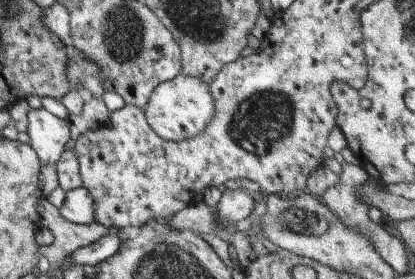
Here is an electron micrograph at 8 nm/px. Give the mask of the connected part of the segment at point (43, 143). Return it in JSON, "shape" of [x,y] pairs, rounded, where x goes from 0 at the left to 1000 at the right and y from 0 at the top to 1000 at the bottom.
{"shape":[[[106,387],[72,391],[63,416],[70,527],[87,548],[96,588],[133,591],[145,581],[157,513],[166,505],[164,437]]]}

